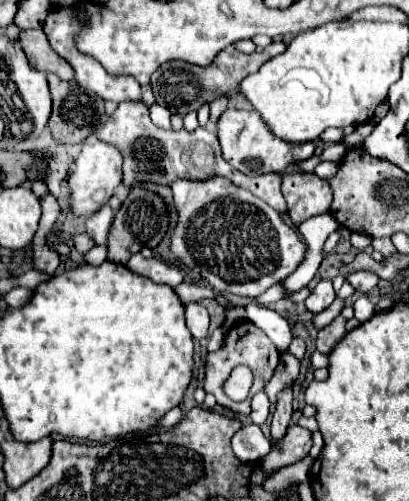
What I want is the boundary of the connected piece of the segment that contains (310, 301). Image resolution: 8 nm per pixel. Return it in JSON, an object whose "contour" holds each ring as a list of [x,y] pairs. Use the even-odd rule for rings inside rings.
{"contour":[[[323,279],[323,281],[317,283],[317,287],[315,287],[315,289],[311,291],[311,295],[307,297],[305,307],[307,307],[307,311],[311,311],[311,313],[321,313],[323,309],[327,309],[327,307],[333,303],[333,299],[335,299],[335,291],[333,291],[331,281]]]}

